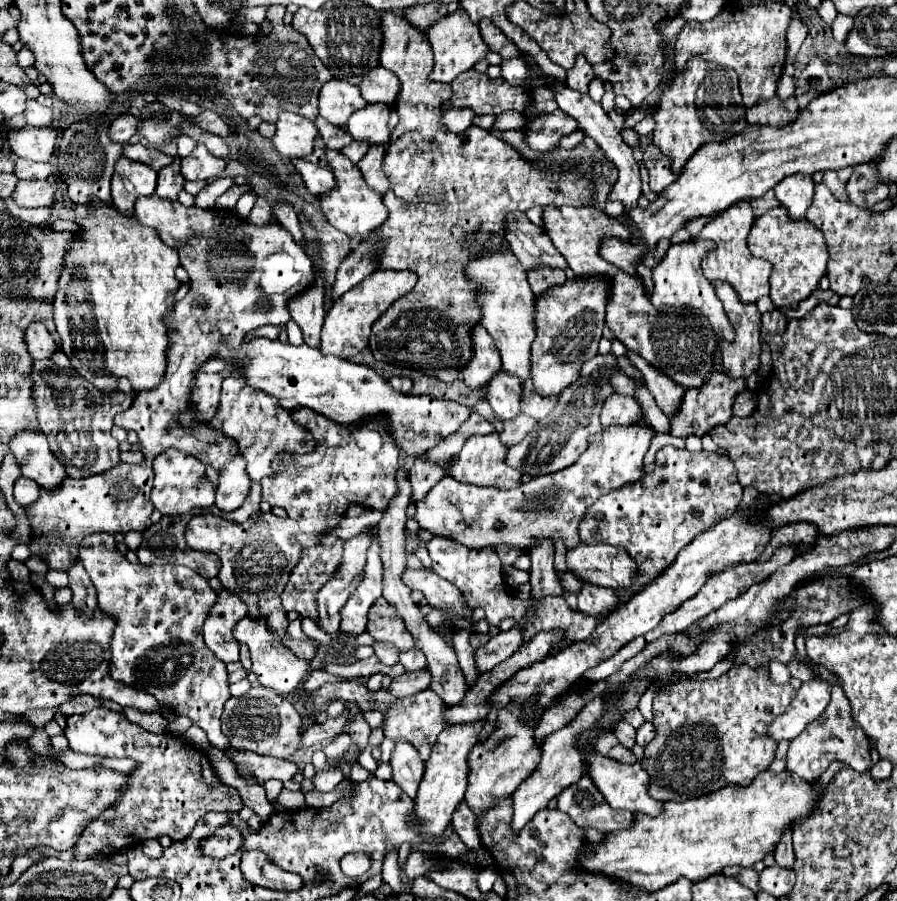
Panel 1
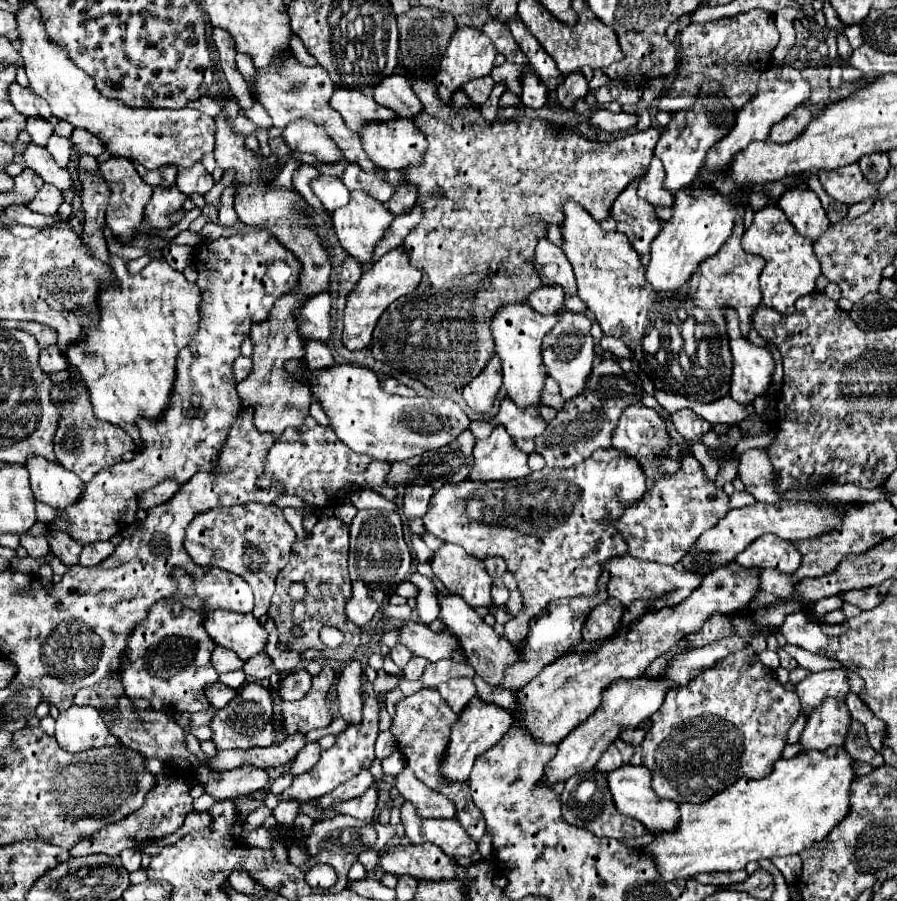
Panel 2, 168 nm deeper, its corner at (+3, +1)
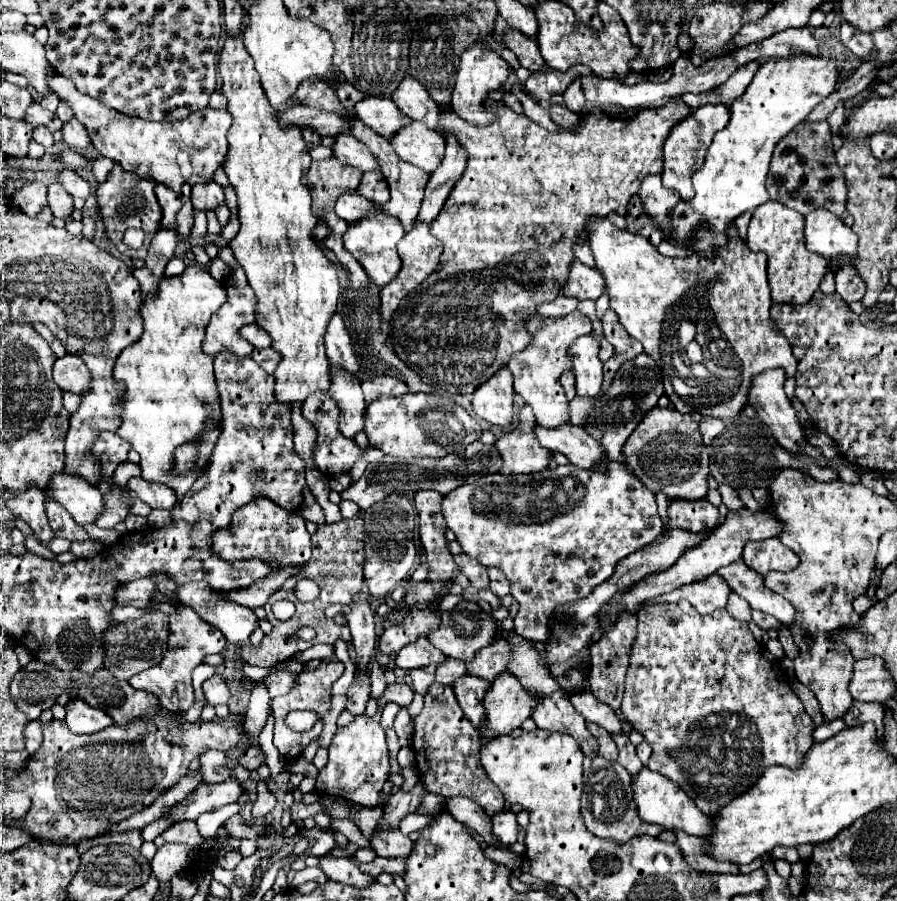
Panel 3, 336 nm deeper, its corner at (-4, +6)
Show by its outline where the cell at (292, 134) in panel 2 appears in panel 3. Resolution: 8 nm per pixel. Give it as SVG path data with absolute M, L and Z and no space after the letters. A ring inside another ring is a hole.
M337 134L335 138L335 146L333 146L333 154L337 160L341 160L343 164L355 166L361 172L369 172L369 170L379 170L379 164L375 160L375 156L371 154L371 150L359 142L355 136L351 134Z

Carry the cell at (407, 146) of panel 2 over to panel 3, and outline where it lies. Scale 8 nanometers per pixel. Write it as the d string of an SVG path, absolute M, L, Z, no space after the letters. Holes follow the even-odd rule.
M411 124L397 132L391 140L397 156L425 172L435 172L439 160L443 160L445 152L445 136L437 130L429 130L421 124Z

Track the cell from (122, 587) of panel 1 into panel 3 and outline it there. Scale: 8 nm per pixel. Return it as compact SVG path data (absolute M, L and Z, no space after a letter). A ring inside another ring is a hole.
M179 606L177 612L169 616L169 650L167 650L165 658L159 664L155 664L153 668L139 672L139 676L133 676L129 680L129 684L137 690L151 692L165 710L169 710L173 714L183 714L195 702L193 686L191 686L193 668L199 666L207 654L221 652L225 648L225 644L227 644L227 640L223 640L223 634L217 628L211 628L211 624L207 624L205 620L195 616L195 612L191 608Z

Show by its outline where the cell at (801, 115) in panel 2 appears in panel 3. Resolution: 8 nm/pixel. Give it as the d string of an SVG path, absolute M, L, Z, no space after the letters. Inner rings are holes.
M803 122L793 128L775 148L771 158L771 168L767 176L767 192L771 200L785 204L801 214L811 212L811 208L827 208L839 216L839 196L845 204L845 180L843 172L835 160L835 142L829 124L823 122Z

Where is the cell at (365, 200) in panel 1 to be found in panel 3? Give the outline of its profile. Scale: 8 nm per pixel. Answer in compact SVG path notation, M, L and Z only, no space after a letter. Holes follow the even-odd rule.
M381 210L375 214L369 214L367 218L359 220L357 224L351 224L347 234L343 236L345 248L355 256L355 260L365 268L367 276L379 286L383 288L385 284L389 284L401 268L401 260L397 254L397 242L403 238L403 226L399 224L399 220L385 216Z

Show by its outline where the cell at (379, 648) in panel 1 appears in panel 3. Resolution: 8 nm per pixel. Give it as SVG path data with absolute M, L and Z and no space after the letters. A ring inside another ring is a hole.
M417 638L415 642L407 644L395 658L395 664L399 668L405 670L413 670L413 668L423 668L429 664L445 664L447 656L443 656L443 652L439 652L427 638Z

